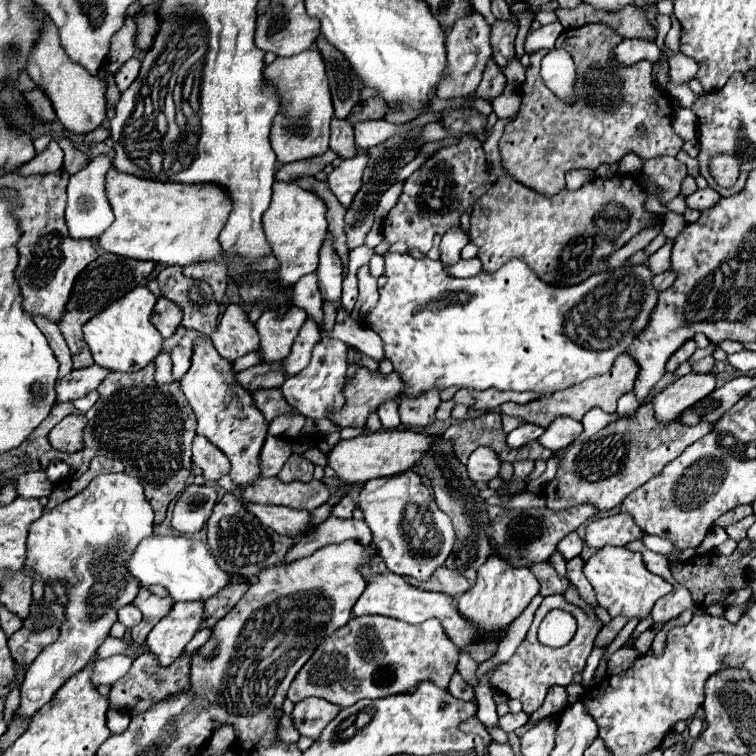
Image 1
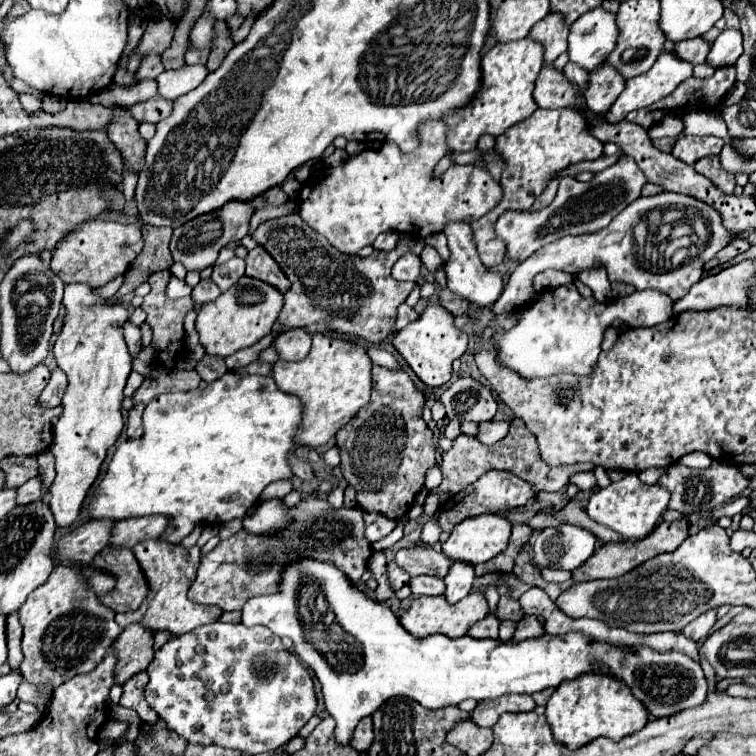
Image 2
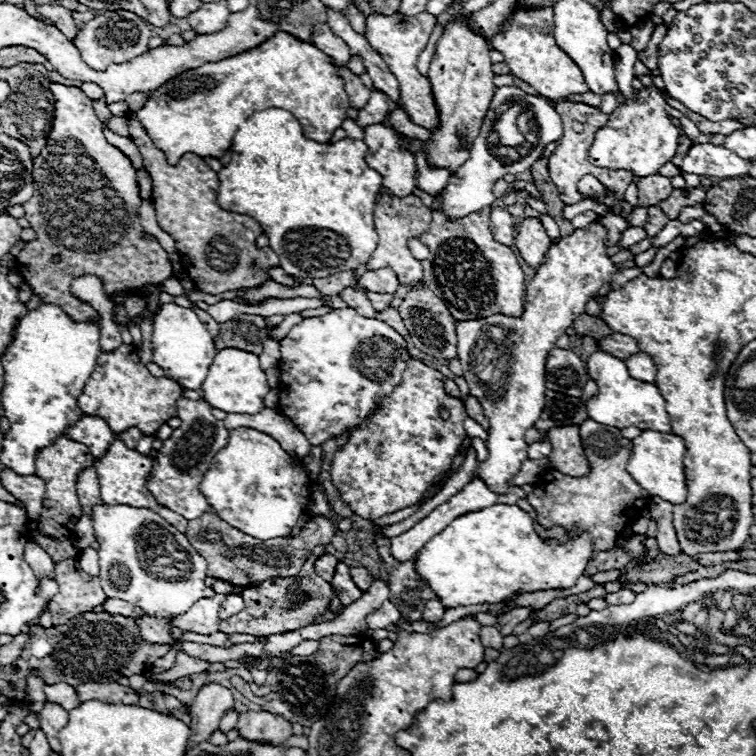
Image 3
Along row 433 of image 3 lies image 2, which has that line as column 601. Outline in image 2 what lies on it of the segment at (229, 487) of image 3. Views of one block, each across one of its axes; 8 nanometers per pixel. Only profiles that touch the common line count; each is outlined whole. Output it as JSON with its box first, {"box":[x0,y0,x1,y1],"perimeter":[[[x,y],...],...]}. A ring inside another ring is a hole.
{"box":[492,192,732,316],"perimeter":[[[660,192],[650,198],[640,196],[596,234],[564,236],[520,262],[518,268],[510,274],[508,284],[502,296],[496,300],[492,312],[500,316],[526,304],[534,294],[532,280],[542,270],[556,268],[578,274],[580,270],[596,264],[602,264],[608,270],[610,282],[626,282],[636,286],[636,290],[660,290],[672,300],[678,300],[696,280],[702,278],[706,248],[710,260],[720,248],[724,248],[724,244],[728,244],[730,238],[732,234],[728,234],[722,226],[720,214],[714,212],[712,206],[692,196],[676,192]]]}

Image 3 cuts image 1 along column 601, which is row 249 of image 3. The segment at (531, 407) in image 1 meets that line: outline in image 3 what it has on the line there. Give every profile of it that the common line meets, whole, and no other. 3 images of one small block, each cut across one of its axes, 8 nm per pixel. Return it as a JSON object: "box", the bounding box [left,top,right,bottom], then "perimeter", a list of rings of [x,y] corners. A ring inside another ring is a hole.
{"box":[366,194,432,286],"perimeter":[[[384,194],[380,198],[380,202],[376,204],[376,212],[374,212],[374,226],[376,226],[376,234],[378,234],[378,246],[372,252],[370,260],[366,262],[368,270],[380,270],[380,268],[390,268],[396,278],[400,278],[402,286],[414,286],[416,282],[422,280],[422,264],[420,260],[416,260],[406,242],[408,238],[420,236],[422,232],[426,232],[430,228],[432,222],[432,210],[428,206],[422,204],[422,200],[418,196],[390,196]]]}

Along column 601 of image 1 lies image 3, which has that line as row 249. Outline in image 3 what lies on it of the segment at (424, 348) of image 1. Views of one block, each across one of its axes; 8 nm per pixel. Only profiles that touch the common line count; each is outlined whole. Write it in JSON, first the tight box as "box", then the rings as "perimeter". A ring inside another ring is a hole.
{"box":[218,108,384,278],"perimeter":[[[266,108],[266,110],[256,110],[244,122],[240,122],[232,138],[230,152],[232,152],[232,162],[218,172],[218,178],[220,178],[218,204],[228,212],[238,212],[238,214],[246,214],[254,218],[262,226],[266,236],[270,238],[270,248],[278,254],[282,268],[290,276],[328,278],[330,274],[352,270],[368,262],[370,254],[376,250],[376,244],[378,244],[378,236],[374,228],[374,208],[376,208],[376,198],[384,190],[384,186],[382,186],[382,176],[376,170],[372,170],[364,160],[364,154],[368,152],[368,146],[364,144],[364,140],[344,138],[336,144],[320,144],[320,142],[304,138],[298,120],[288,110]],[[304,228],[332,230],[346,240],[350,250],[346,252],[334,250],[334,252],[342,252],[342,256],[332,258],[330,266],[300,268],[288,258],[284,248],[284,236],[288,232],[298,232]]]}

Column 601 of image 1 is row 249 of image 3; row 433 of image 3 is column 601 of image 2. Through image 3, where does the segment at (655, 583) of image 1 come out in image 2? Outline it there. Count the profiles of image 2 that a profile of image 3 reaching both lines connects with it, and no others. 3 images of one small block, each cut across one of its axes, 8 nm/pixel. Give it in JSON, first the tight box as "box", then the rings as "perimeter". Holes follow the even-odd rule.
{"box":[586,472,670,540],"perimeter":[[[628,472],[622,480],[612,482],[610,486],[592,492],[586,504],[586,512],[594,522],[622,534],[624,540],[640,540],[654,530],[668,502],[670,502],[670,492],[666,492],[658,484],[652,484],[652,486],[644,484],[636,472]]]}

